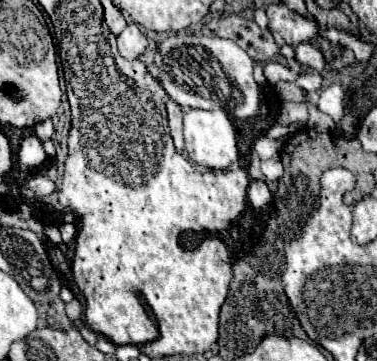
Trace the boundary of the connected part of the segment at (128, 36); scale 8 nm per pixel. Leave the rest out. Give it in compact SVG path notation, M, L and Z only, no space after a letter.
M131 23L119 37L117 37L117 47L123 59L137 59L141 53L147 49L147 39L139 31L135 23Z

